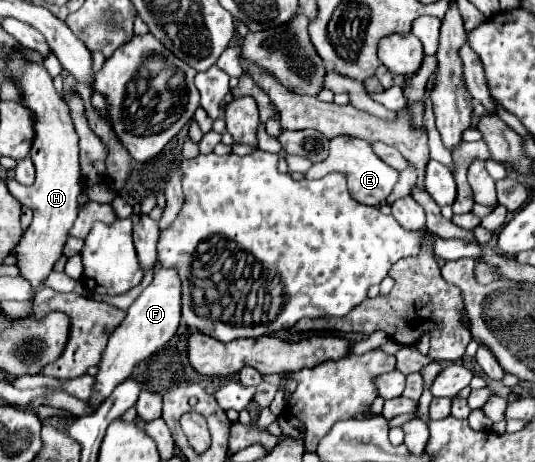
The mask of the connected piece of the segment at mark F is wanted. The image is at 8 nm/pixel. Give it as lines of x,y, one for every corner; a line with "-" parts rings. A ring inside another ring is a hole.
161,268
155,272
153,282
137,296
137,300
129,306
125,320
113,330
109,336
109,344
103,350
101,362
99,362
99,372
95,376
93,384
93,394
89,398
89,408
97,410
107,396
119,386
123,380
131,378
133,370
151,354
161,350
177,332
181,322
181,282
179,276
173,268

